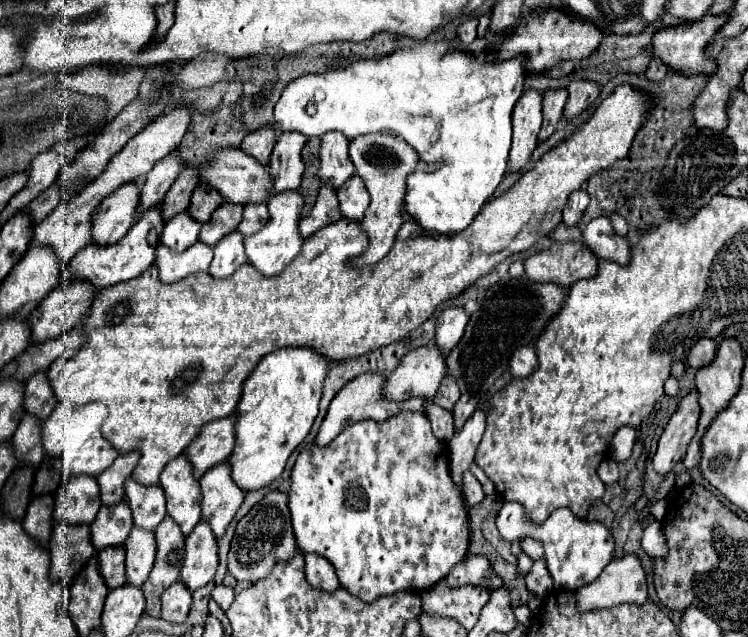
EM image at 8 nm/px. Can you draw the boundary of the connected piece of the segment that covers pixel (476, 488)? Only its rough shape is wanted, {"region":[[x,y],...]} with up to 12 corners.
{"region":[[462,476],[470,508],[484,500],[484,492],[474,476]]}

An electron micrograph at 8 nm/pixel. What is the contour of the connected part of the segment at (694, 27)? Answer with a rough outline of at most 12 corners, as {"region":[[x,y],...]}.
{"region":[[726,14],[664,28],[654,56],[682,74],[716,72],[708,44]]}

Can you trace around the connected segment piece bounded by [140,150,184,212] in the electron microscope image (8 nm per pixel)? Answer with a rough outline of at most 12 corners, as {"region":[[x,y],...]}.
{"region":[[174,150],[148,172],[140,212],[164,200],[178,178],[182,156]]}

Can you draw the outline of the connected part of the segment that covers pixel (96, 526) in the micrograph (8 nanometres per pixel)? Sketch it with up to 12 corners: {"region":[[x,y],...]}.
{"region":[[128,502],[102,506],[90,524],[94,548],[120,546],[134,528]]}

